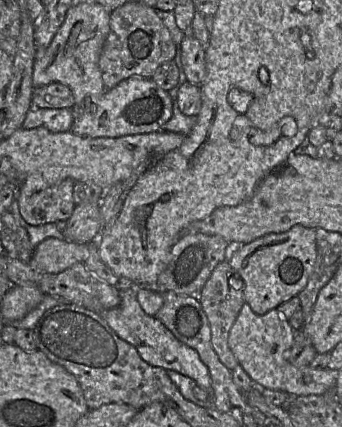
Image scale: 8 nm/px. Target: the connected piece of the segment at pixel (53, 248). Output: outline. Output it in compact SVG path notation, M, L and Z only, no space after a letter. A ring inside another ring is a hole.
M50 237L34 249L29 266L37 272L58 274L76 263L84 264L88 254L88 244Z

